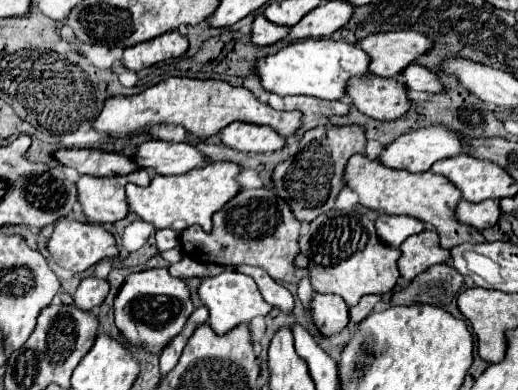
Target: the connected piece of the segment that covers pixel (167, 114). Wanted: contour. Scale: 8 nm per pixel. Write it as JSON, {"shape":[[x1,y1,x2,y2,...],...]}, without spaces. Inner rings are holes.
{"shape":[[168,78,132,98,118,96,108,98,104,104,102,114,94,122,94,130,104,132,110,136,104,150,110,150,112,144,126,142,130,138,130,132,140,130,148,124,156,122,168,122,168,124,180,124,188,132,206,138,212,134,218,134,224,126,240,120,240,122,252,122,252,124,264,124,276,130,280,136,288,138,300,128,300,112,278,112,270,108,268,104,262,104,250,90,246,88,234,88,220,80,192,80,192,78]]}

